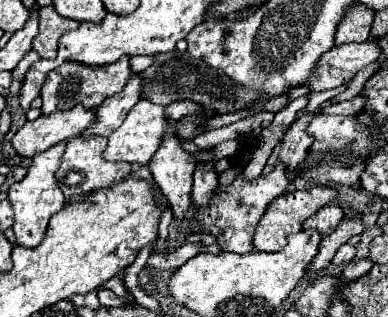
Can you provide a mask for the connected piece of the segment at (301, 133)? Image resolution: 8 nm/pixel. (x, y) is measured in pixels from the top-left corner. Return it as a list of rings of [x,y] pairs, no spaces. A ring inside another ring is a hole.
[[[325,101],[315,113],[305,113],[305,115],[297,117],[297,119],[289,125],[289,129],[287,129],[285,135],[283,135],[283,139],[275,145],[275,149],[273,149],[271,157],[269,157],[267,167],[263,169],[263,173],[269,173],[269,169],[273,167],[275,161],[285,161],[285,165],[287,165],[289,169],[295,169],[297,163],[307,157],[307,151],[309,151],[309,147],[311,147],[311,143],[313,143],[313,137],[307,133],[307,127],[309,127],[309,123],[313,121],[313,117],[319,115],[319,113],[323,111],[323,107],[327,107],[327,105],[331,105],[331,103],[333,103],[333,101]]]

